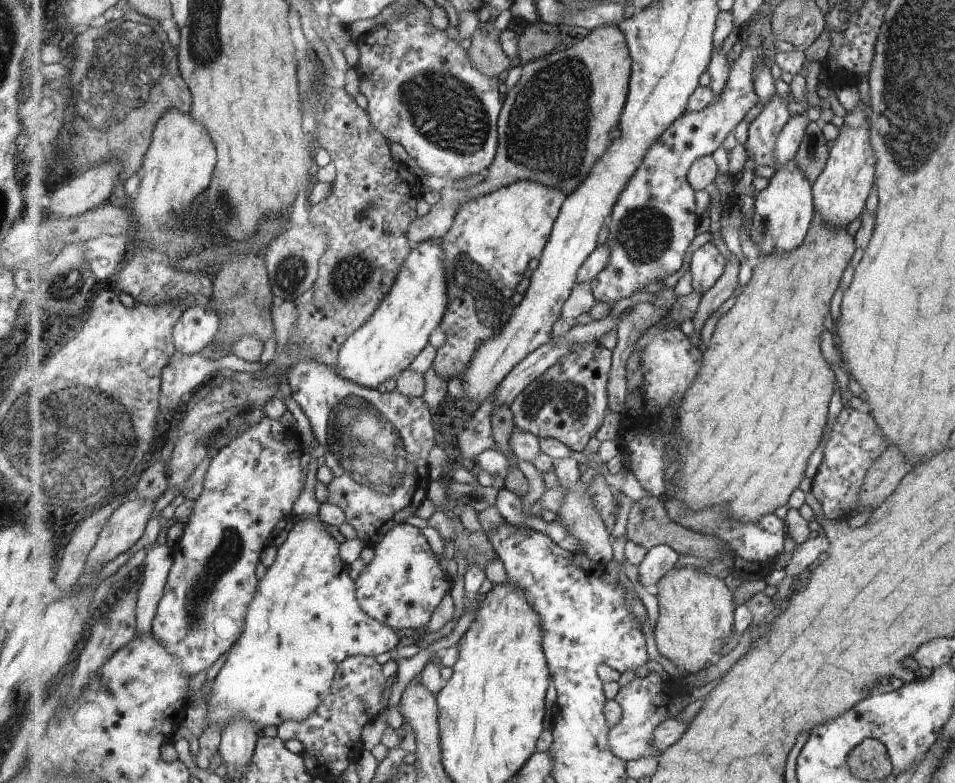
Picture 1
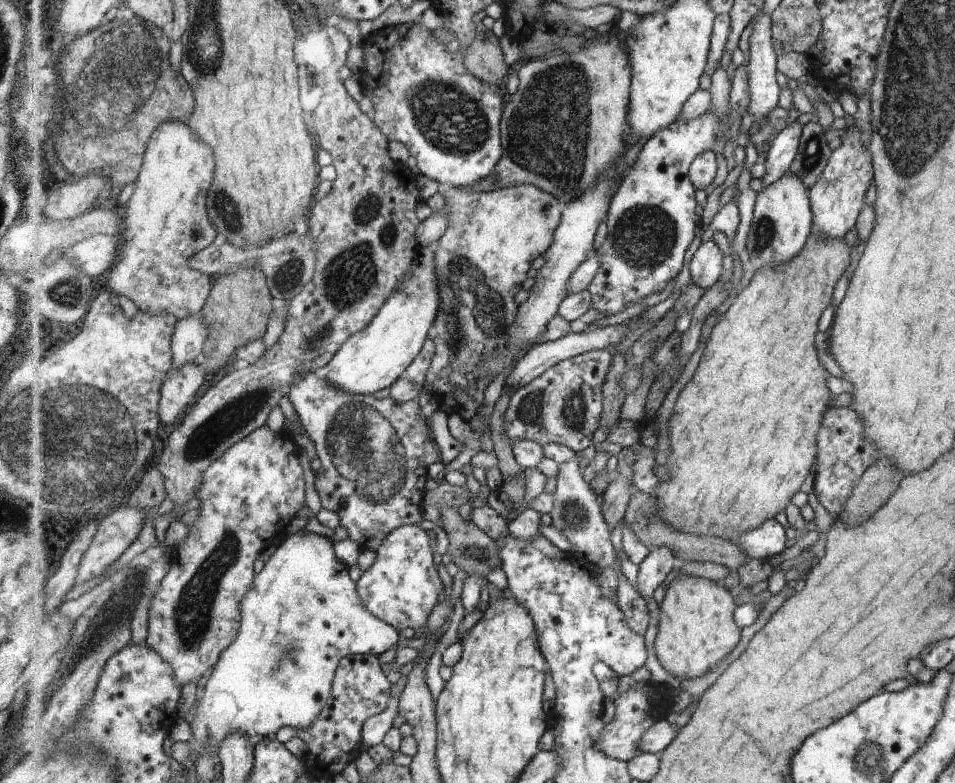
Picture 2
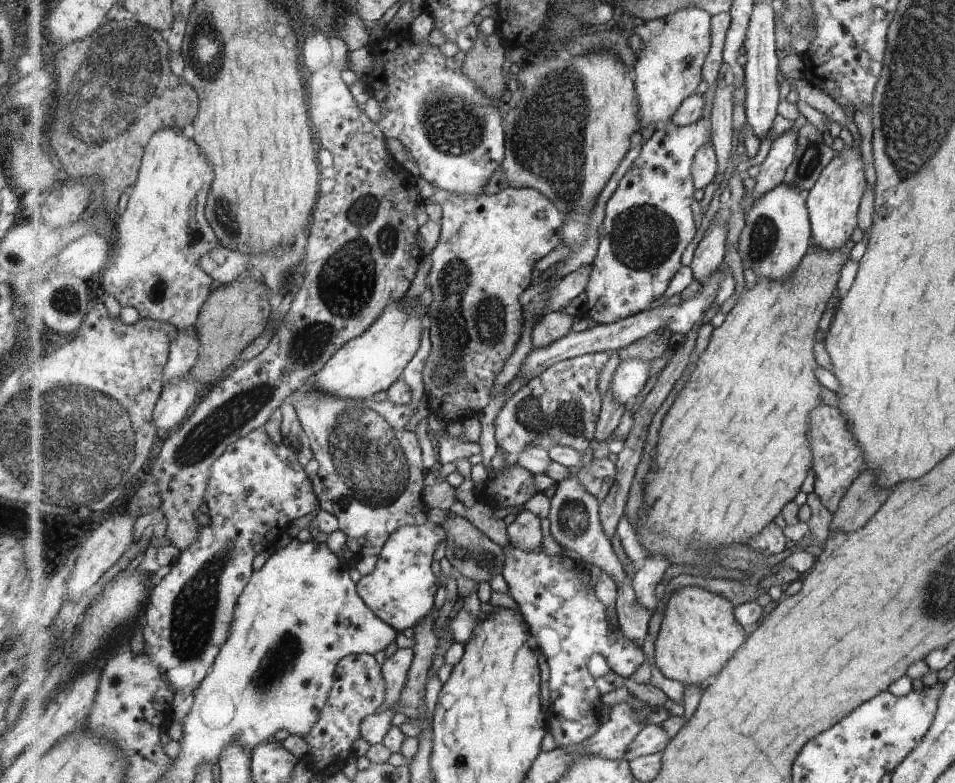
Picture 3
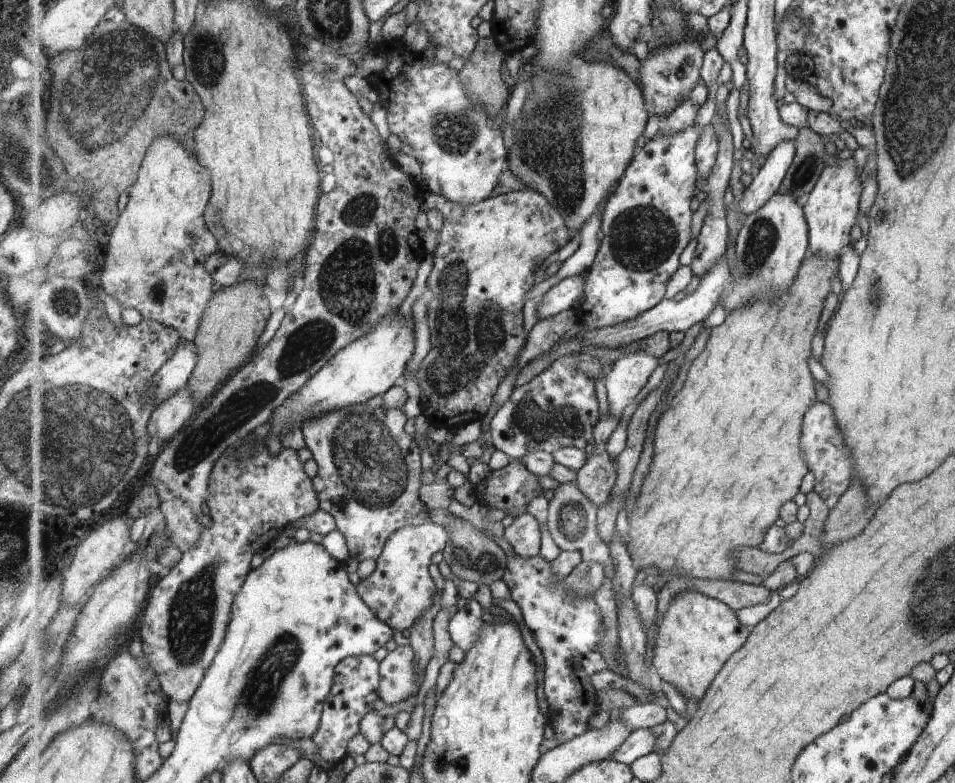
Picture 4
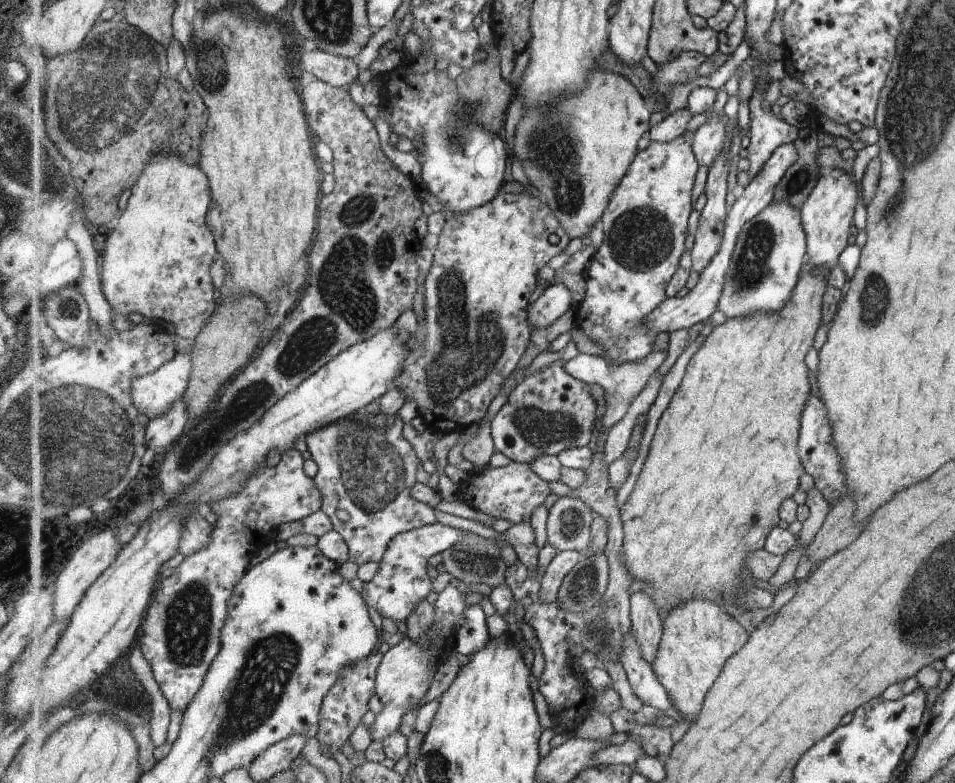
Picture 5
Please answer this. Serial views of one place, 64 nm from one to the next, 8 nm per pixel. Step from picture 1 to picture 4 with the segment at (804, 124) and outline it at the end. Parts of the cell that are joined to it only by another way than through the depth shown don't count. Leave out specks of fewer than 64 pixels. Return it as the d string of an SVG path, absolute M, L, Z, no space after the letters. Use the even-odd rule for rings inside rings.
M796 141L780 142L767 156L751 184L744 189L744 196L737 204L741 217L757 212L775 193L779 192L788 168L795 162Z

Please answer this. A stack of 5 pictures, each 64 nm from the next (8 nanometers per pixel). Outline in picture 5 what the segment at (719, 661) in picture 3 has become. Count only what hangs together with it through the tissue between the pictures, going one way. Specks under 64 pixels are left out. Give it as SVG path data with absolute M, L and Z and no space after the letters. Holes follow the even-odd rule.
M688 600L676 606L664 620L664 631L652 667L666 686L670 697L690 722L695 722L702 704L722 674L726 662L741 650L750 639L750 633L739 624L717 601Z

